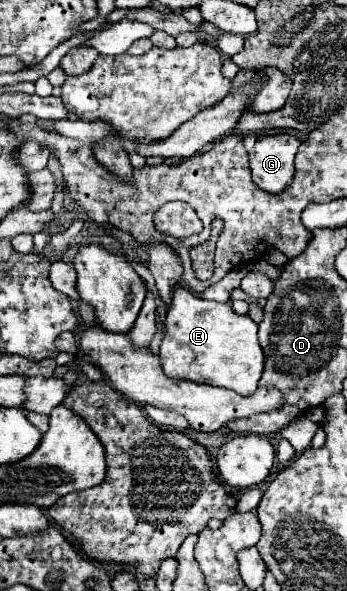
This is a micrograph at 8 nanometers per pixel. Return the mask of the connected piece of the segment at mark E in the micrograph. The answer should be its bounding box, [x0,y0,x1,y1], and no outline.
[161,287,265,396]

